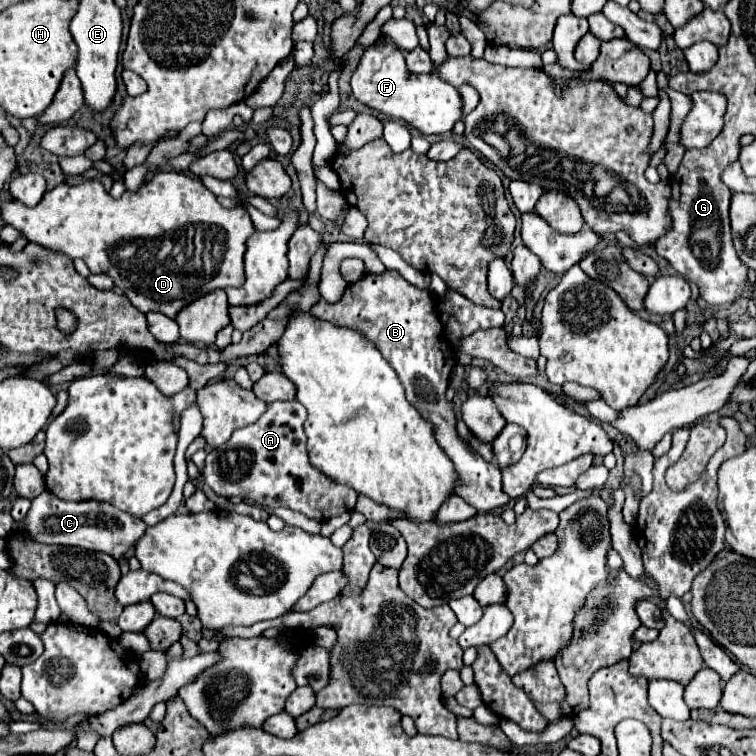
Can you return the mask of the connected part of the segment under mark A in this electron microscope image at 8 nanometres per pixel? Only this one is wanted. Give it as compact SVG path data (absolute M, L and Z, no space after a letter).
M274 401L266 413L252 425L236 429L226 445L208 451L204 463L206 483L224 497L242 497L264 511L288 507L304 513L314 521L326 521L354 509L356 493L348 487L326 481L308 461L304 425L306 409L298 401Z

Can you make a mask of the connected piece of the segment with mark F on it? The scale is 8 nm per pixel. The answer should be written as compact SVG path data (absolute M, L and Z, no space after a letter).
M392 43L370 45L352 75L354 97L388 117L402 119L422 135L446 133L462 117L462 101L458 89L436 75L414 75L406 69L402 51Z

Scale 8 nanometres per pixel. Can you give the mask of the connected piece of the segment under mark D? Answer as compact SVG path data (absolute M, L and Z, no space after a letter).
M158 171L154 179L146 181L136 193L124 193L120 199L112 199L102 183L94 179L80 185L60 183L56 189L48 191L36 207L6 201L2 205L2 217L22 231L28 241L70 259L84 259L92 273L110 275L116 289L120 289L120 293L124 293L142 313L160 311L172 319L182 307L198 297L214 289L240 287L244 283L246 241L256 231L244 207L220 207L216 195L210 193L200 179L178 171Z

